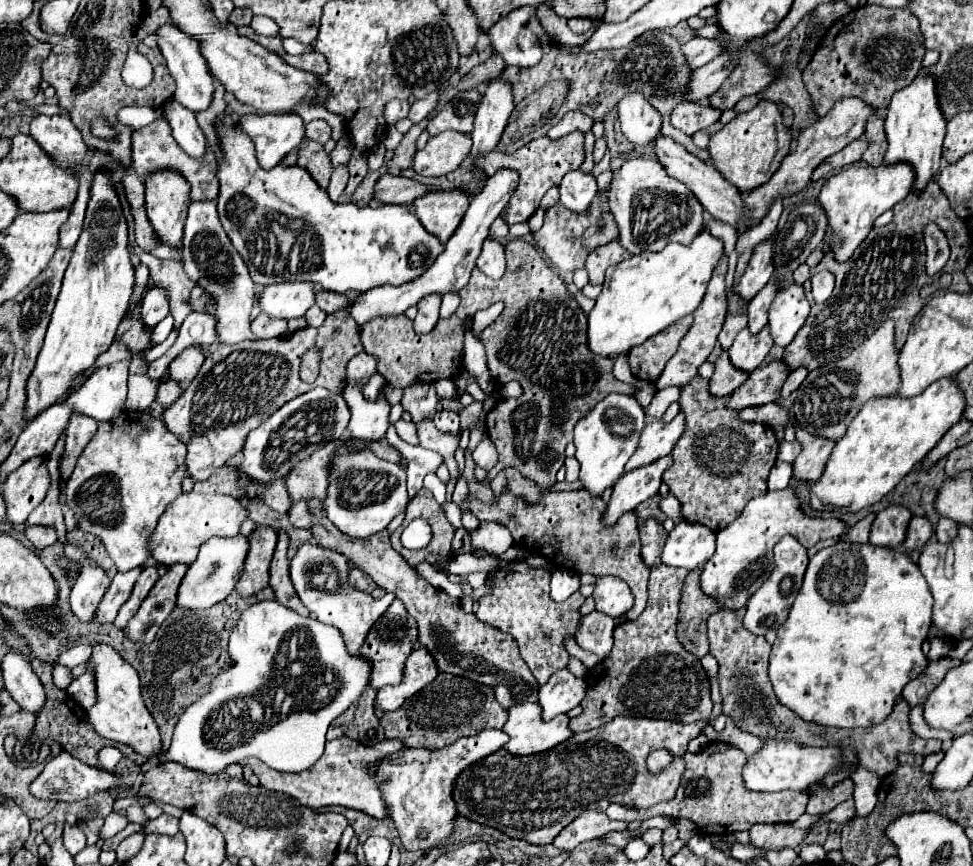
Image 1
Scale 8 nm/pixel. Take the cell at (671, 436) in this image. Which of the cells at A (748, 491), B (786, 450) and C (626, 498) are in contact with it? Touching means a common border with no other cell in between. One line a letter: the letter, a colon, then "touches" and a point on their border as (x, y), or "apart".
A: touches (682, 433)
B: apart
C: touches (648, 463)

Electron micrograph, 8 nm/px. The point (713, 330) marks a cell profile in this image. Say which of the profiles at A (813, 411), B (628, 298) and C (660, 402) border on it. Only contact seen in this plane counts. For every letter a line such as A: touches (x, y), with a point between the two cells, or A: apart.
A: apart
B: touches (707, 284)
C: touches (669, 386)

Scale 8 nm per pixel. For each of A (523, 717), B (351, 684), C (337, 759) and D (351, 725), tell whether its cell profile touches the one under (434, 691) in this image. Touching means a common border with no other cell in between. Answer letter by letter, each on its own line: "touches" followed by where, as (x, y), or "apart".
A: touches (506, 719)
B: apart
C: touches (395, 738)
D: touches (382, 728)

